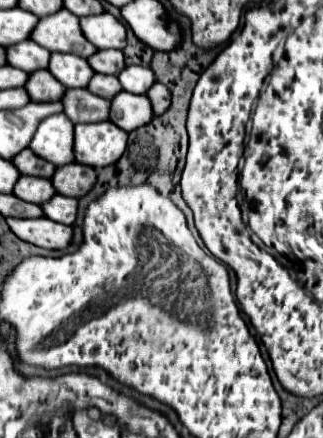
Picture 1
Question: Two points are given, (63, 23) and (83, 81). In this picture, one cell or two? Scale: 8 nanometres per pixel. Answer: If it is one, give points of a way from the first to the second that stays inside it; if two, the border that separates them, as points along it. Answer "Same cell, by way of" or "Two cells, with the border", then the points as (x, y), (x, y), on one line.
Two cells, with the border (52, 53), (67, 53), (88, 59)

